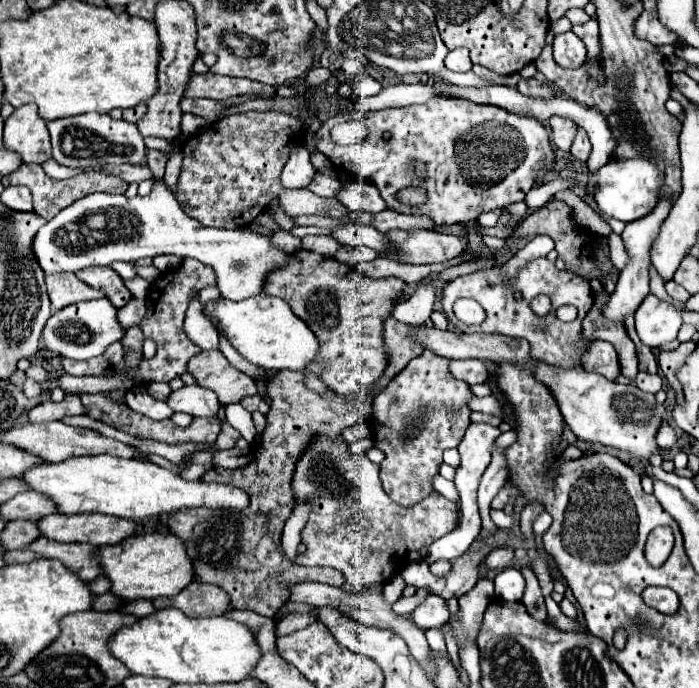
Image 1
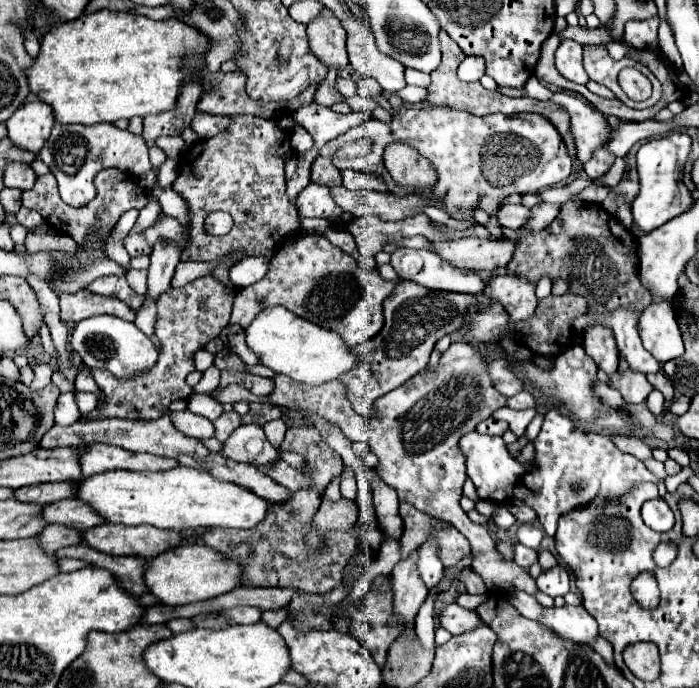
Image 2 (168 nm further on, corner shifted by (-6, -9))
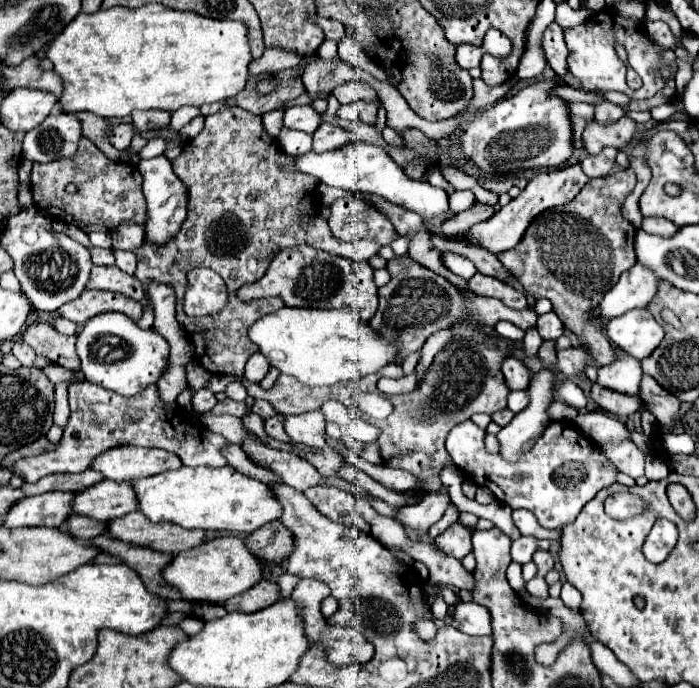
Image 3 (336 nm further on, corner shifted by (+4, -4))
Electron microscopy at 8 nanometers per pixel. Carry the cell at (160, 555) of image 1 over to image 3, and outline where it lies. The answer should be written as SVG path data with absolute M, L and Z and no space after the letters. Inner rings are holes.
M219 537L205 541L191 551L177 553L167 565L163 579L177 587L189 601L209 601L223 605L227 599L249 591L263 579L263 563L247 549L241 537Z

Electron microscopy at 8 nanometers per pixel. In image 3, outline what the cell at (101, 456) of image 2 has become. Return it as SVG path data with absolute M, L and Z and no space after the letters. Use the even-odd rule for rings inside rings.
M115 447L101 453L91 465L113 481L135 481L179 467L183 463L175 453L145 447Z

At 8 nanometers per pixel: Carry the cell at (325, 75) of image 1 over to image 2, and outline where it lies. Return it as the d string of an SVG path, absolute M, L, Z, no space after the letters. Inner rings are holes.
M337 78L337 82L335 82L335 88L345 96L345 98L349 98L349 96L355 96L357 94L357 84L353 82L353 80L345 80L345 78Z

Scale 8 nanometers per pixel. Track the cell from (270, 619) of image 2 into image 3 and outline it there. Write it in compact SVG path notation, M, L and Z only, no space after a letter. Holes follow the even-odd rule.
M283 573L281 577L279 577L279 589L281 589L281 595L283 595L283 599L287 599L289 595L291 595L291 591L293 591L293 587L299 583L301 579L297 579L297 575L291 575L291 573Z

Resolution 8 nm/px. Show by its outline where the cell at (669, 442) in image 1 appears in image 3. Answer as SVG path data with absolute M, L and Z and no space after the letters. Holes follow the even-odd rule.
M545 340L539 348L539 357L543 359L545 367L556 367L555 341Z

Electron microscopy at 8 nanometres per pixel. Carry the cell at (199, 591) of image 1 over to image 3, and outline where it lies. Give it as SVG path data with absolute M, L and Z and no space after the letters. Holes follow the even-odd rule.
M261 581L247 593L241 593L225 603L227 611L243 611L243 613L253 613L259 609L265 609L281 599L281 591L277 589L277 583L271 581Z

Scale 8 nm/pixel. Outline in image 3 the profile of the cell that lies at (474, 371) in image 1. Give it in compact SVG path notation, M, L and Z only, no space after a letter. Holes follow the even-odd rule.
M507 357L503 361L503 375L505 375L509 389L513 389L513 391L527 389L529 379L531 379L531 371L525 367L523 361L519 361L515 357Z

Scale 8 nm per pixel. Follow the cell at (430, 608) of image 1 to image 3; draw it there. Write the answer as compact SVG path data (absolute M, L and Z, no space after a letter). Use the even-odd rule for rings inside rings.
M459 603L453 611L453 625L467 635L491 635L491 613L483 605Z

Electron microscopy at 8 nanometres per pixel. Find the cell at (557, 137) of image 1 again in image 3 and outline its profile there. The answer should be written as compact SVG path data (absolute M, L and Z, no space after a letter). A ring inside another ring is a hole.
M625 115L611 125L599 125L597 121L591 123L583 131L583 141L585 149L591 155L597 155L601 153L603 147L615 147L617 151L625 149L635 139L635 133L637 133L637 123Z

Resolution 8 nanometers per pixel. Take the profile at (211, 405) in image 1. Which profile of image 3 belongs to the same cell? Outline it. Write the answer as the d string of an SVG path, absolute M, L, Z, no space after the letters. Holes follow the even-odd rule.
M199 389L193 395L193 409L197 413L209 413L215 407L215 403L217 403L217 399L215 399L213 391L209 391L209 389Z

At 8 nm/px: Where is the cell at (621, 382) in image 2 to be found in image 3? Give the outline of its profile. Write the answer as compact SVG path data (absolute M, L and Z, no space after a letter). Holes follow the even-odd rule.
M597 382L593 383L589 397L603 411L607 411L611 415L617 415L617 417L627 417L627 415L639 411L639 401L637 399L627 397L627 395L621 395L621 393L615 393L615 391L609 391L605 387L601 389L601 385Z

